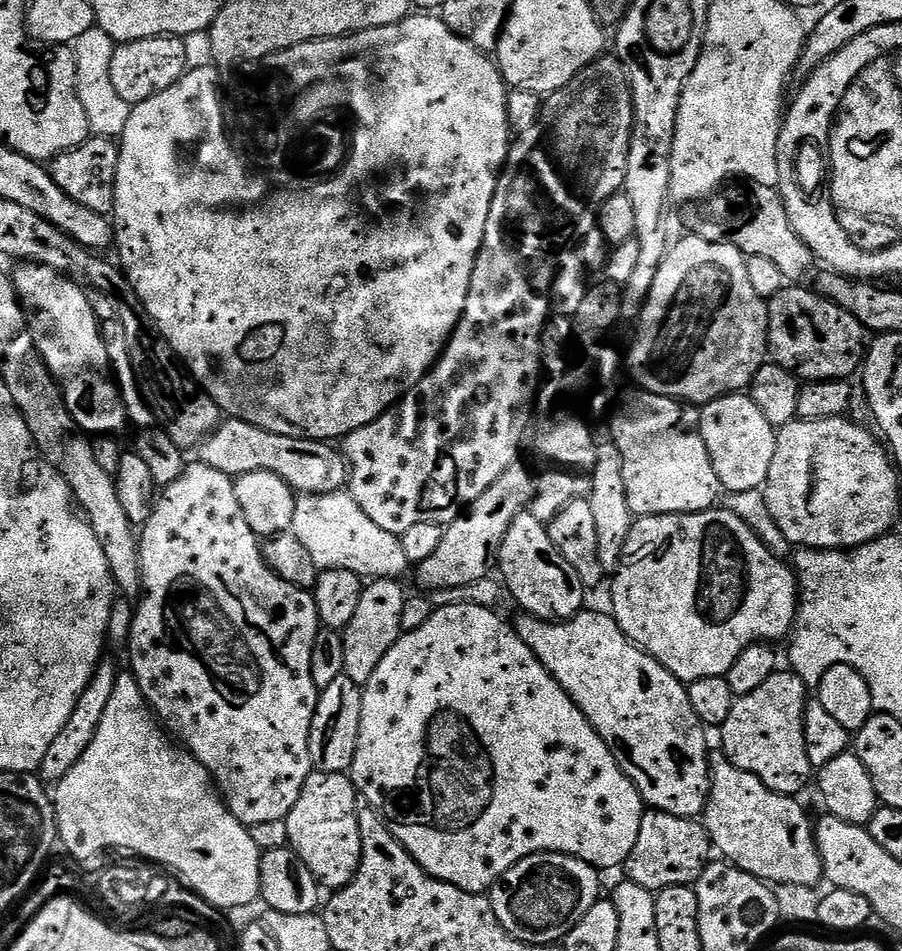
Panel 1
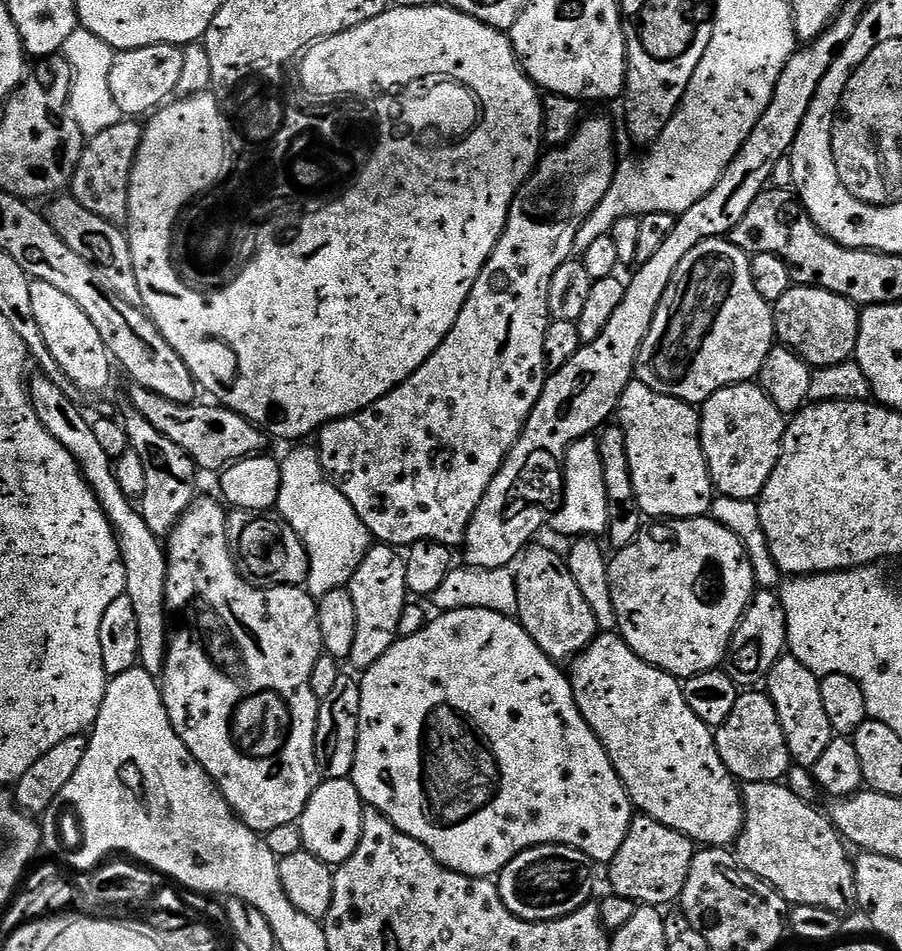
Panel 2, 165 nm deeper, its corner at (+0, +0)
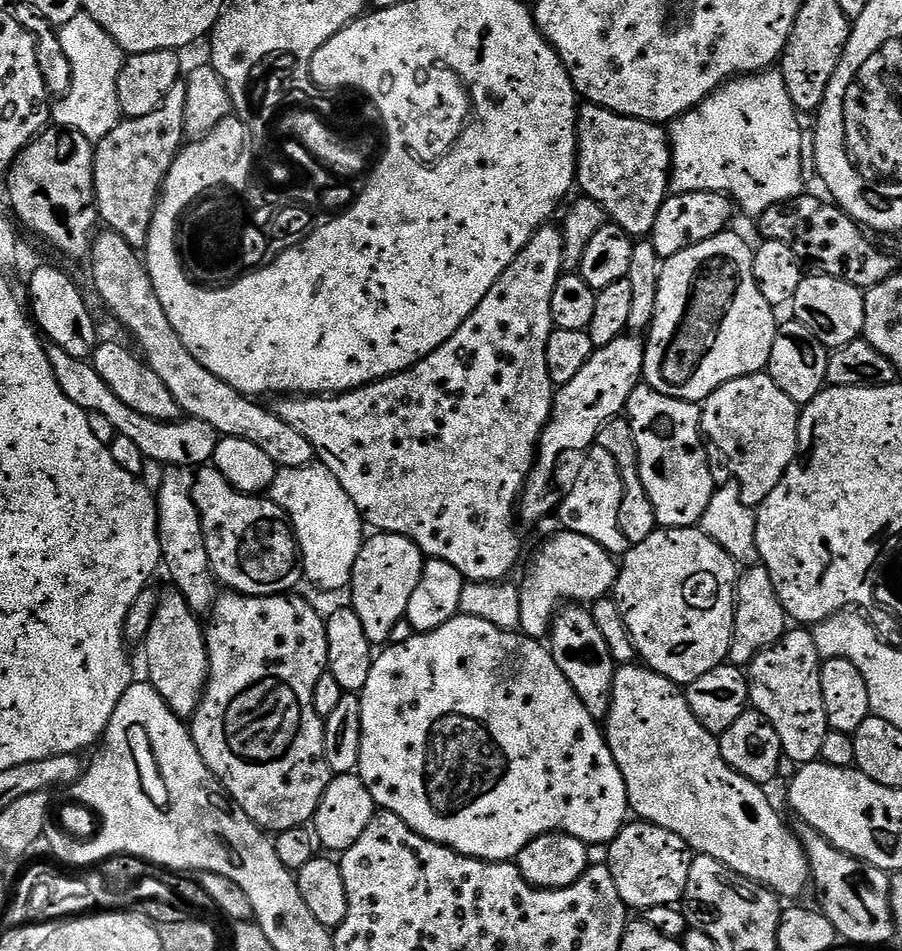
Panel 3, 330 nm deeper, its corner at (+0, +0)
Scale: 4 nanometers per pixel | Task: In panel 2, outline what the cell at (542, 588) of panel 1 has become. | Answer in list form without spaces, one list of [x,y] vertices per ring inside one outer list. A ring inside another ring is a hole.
[[[532,546],[519,557],[520,569],[515,569],[517,582],[518,606],[515,615],[520,625],[534,638],[534,642],[551,660],[568,662],[585,652],[598,635],[594,610],[582,598],[582,590],[578,590],[578,582],[574,582],[574,574],[570,574],[570,566],[563,555],[560,556],[552,548],[536,548]]]

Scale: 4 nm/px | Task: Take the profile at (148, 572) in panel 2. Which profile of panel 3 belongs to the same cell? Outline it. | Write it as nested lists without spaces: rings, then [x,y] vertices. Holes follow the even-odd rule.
[[[169,590],[160,596],[148,637],[142,642],[144,656],[148,659],[146,680],[162,694],[172,713],[181,718],[191,718],[196,713],[204,697],[204,685],[208,683],[208,647],[204,634],[201,617],[186,606],[186,598],[182,598],[180,592]]]

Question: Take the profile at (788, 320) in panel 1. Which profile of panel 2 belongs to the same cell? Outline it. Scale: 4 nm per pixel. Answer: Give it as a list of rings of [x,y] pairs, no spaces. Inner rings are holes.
[[[794,286],[786,294],[782,294],[780,300],[775,301],[772,317],[776,327],[776,340],[783,347],[797,352],[813,369],[834,366],[844,360],[853,359],[860,333],[860,312],[857,305],[850,303],[846,298],[828,292],[825,288]]]

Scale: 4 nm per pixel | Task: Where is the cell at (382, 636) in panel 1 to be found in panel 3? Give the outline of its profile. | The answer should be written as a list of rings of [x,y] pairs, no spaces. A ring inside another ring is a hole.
[[[376,532],[365,539],[354,562],[351,607],[358,614],[362,630],[366,630],[366,638],[372,645],[387,645],[390,630],[394,630],[399,620],[407,617],[410,597],[418,587],[418,578],[422,578],[425,559],[424,551],[402,534]]]

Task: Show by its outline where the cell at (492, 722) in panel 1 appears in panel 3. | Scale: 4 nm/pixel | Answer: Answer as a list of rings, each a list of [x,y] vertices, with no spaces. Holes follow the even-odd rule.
[[[463,614],[446,622],[446,626],[438,626],[438,630],[413,634],[410,642],[388,644],[381,651],[385,652],[373,659],[370,678],[366,678],[364,691],[359,693],[362,750],[358,775],[370,790],[377,809],[398,814],[398,818],[402,818],[402,822],[406,822],[406,826],[413,828],[418,835],[476,860],[511,861],[526,845],[534,842],[534,838],[544,836],[547,832],[565,832],[589,846],[611,844],[630,816],[622,770],[618,770],[614,754],[610,754],[610,746],[604,739],[601,725],[592,717],[590,710],[582,706],[582,698],[574,694],[574,686],[566,682],[566,674],[558,670],[558,662],[554,662],[551,651],[542,645],[539,639],[532,639],[520,630],[508,631],[485,618]]]

